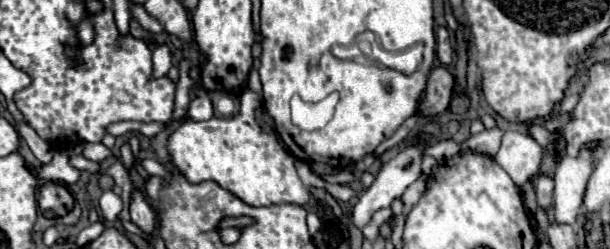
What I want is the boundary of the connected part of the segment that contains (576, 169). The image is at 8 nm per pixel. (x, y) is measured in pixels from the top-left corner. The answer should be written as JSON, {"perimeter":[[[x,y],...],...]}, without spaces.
{"perimeter":[[[588,147],[580,151],[580,157],[562,157],[554,177],[554,207],[556,221],[574,223],[584,197],[584,185],[588,183],[588,173],[592,173],[592,153]]]}

